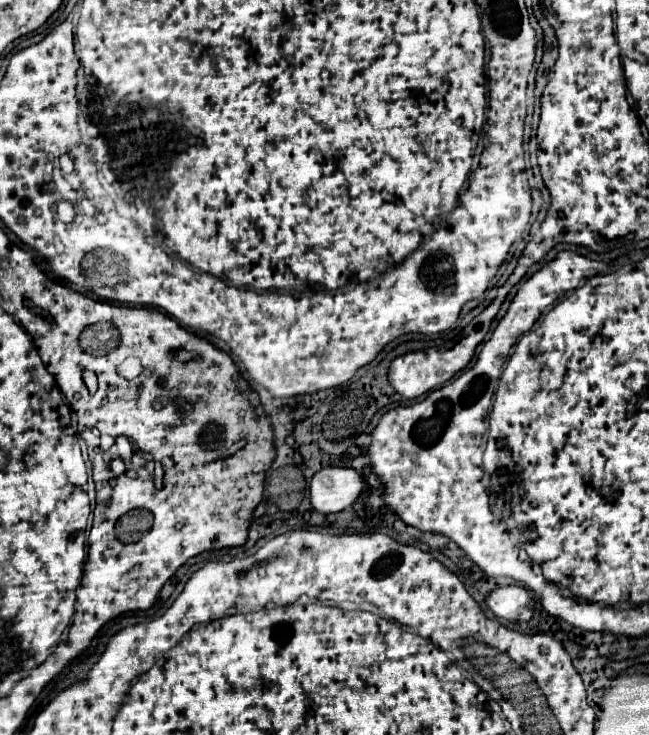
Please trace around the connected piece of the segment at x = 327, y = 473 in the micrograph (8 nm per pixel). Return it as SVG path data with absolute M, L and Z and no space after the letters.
M323 468L309 482L309 502L315 512L341 512L357 500L365 482L353 468Z

